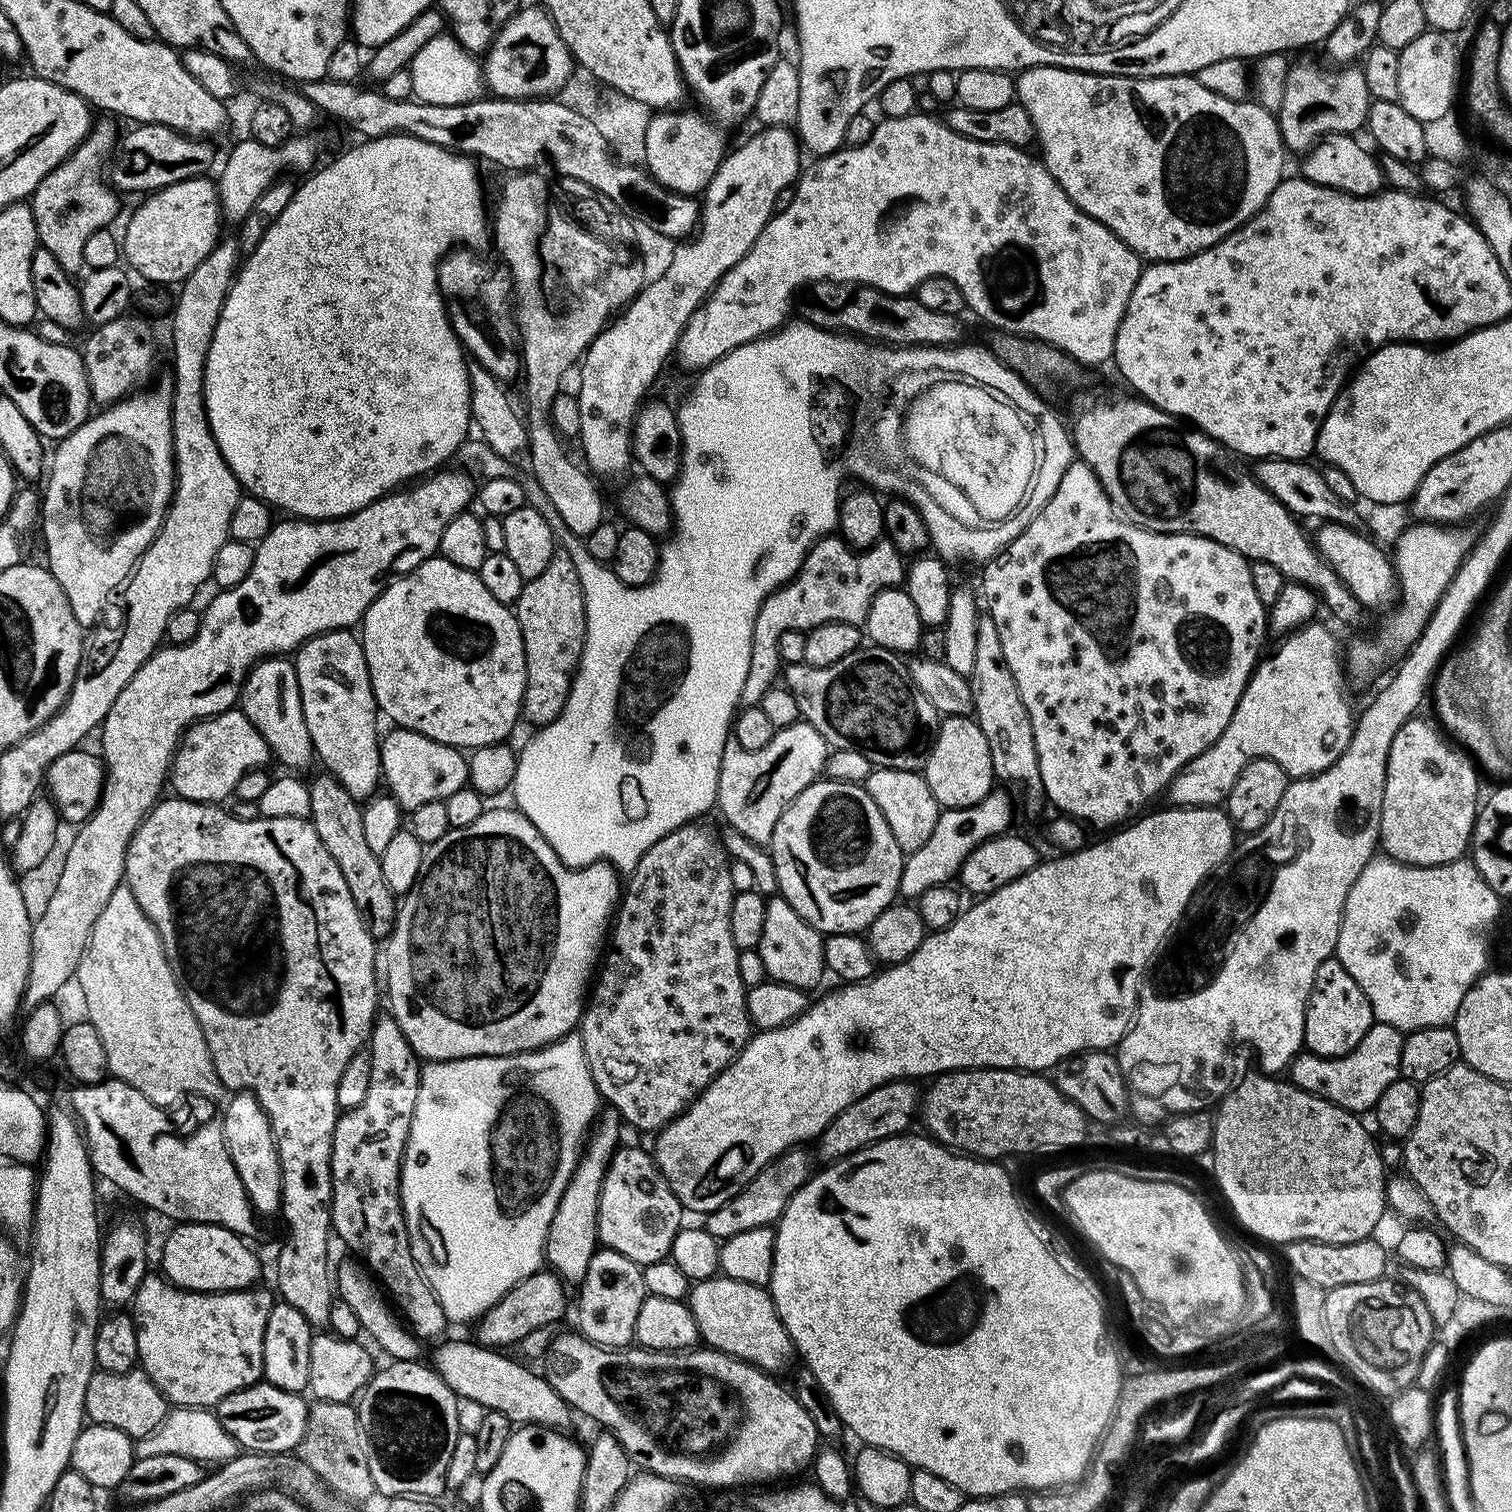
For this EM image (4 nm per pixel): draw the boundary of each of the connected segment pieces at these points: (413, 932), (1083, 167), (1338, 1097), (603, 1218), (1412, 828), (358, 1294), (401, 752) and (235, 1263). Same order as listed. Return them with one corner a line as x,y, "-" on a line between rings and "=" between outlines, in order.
509,806
509,808
489,807
478,818
478,822
474,822
465,828
451,828
449,832
442,834
442,838
438,838
438,842
427,845
424,850
424,857
422,858
422,866
418,870
418,878
414,882
412,889
410,889
409,892
403,893
402,899
399,901
396,910
396,927
392,929
391,936
387,937
386,945
388,944
388,949
386,949
385,952
383,949
382,952
382,976
383,979
384,976
388,979
386,1004
388,1000
389,1006
392,1007
389,1008
390,1014
398,1022
398,1026
402,1026
402,1034
406,1034
406,1038
410,1042
412,1049
416,1051
417,1057
419,1057
421,1061
431,1062
433,1060
465,1060
471,1056
516,1056
519,1052
533,1052
536,1048
546,1048
549,1044
554,1043
555,1040
561,1040
563,1036
569,1035
569,1033
579,1025
580,1017
584,1014
586,993
589,991
590,981
597,971
598,961
601,959
602,949
605,947
606,937
610,932
610,921
617,911
618,901
621,899
621,896
622,880
611,864
601,862
598,864
591,864
585,868
569,868
568,865
564,864
558,858
558,854
554,854
550,842
546,842
546,838
542,838
542,834
538,829
536,829
519,810
512,806
=
1037,64
1034,68
1025,68
1015,77
1016,100
1030,114
1030,120
1036,130
1035,139
1040,140
1042,163
1046,171
1056,179
1058,186
1066,190
1070,202
1081,208
1090,218
1102,222
1130,250
1148,262
1161,260
1187,260
1198,252
1213,248
1220,240
1225,240
1231,232
1241,228
1270,198
1273,190
1285,179
1284,156
1286,149
1280,133
1279,119
1268,112
1258,102
1245,98
1231,100
1206,90
1195,75
1187,76
1101,76
1098,72
1078,72
1071,68
1055,68
1053,64
=
1376,1022
1370,1030
1366,1030
1366,1038
1362,1038
1362,1042
1358,1042
1358,1046
1345,1056
1319,1056
1307,1050
1301,1051
1290,1065
1291,1083
1347,1112
1371,1113
1386,1086
1401,1079
1404,1037
1405,1033
1399,1032
1394,1026
=
617,1147
602,1182
598,1202
599,1243
618,1254
626,1254
626,1258
641,1266
667,1261
672,1255
674,1238
685,1223
686,1209
660,1173
653,1153
624,1147
=
1420,719
1407,720
1402,730
1394,734
1394,742
1390,746
1386,786
1382,794
1379,847
1383,855
1390,860
1397,860
1399,864
1433,868
1459,860
1469,851
1482,795
1480,780
1476,777
1477,765
1471,755
1457,747
1431,719
=
348,1258
352,1260
344,1261
334,1274
334,1282
336,1285
336,1292
339,1299
349,1303
353,1308
354,1314
357,1315
361,1329
367,1332
376,1340
377,1344
389,1355
392,1360
400,1361
419,1361
423,1356
422,1348
423,1343
412,1335
411,1331
401,1322
401,1319
395,1314
393,1307
389,1304
387,1297
383,1294
379,1283
372,1276
367,1267
357,1259
=
392,726
389,729
388,733
380,736
380,775
387,795
396,799
401,813
410,814
418,810
418,806
426,806
426,802
446,801
450,794
462,790
468,784
468,756
461,749
434,742
434,738
426,738
426,734
418,734
409,728
=
181,1224
164,1240
164,1249
160,1252
160,1268
165,1280
185,1292
241,1292
243,1288
253,1287
260,1276
260,1260
252,1253
245,1237
234,1234
222,1226
213,1224

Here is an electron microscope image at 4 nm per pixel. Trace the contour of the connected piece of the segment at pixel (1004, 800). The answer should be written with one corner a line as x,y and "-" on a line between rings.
993,790
974,806
946,808
941,811
930,839
923,846
918,846
918,850
907,853
900,879
901,897
918,898
934,886
949,883
975,848
982,846
982,842
986,842
990,837
1005,835
1011,829
1008,827
1012,824
1012,800
1000,791
1004,790

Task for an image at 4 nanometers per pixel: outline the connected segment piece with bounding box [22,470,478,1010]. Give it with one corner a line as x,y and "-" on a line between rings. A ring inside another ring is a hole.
437,470
403,490
389,492
370,506
337,520
284,518
281,524
280,521
273,523
269,532
255,545
254,566
250,566
250,574
246,574
238,586
217,591
208,609
203,609
198,634
185,644
157,648
138,674
126,682
126,690
118,694
98,732
98,752
106,765
104,792
92,817
75,829
76,837
64,852
64,865
56,876
52,897
45,902
40,916
38,912
32,921
30,978
22,1001
25,1009
49,1003
56,998
52,996
58,995
68,980
70,984
75,977
94,930
94,922
98,922
98,914
102,914
106,902
110,902
110,894
121,887
130,838
134,838
140,823
161,799
160,791
170,780
172,757
185,732
197,720
229,711
239,701
244,679
259,660
295,653
310,638
321,636
323,632
338,632
351,629
351,624
359,625
369,606
388,589
389,582
412,572
419,564
437,555
442,530
450,526
450,518
465,511
471,500
473,503
478,492
477,481
472,481
466,473
444,471
448,470

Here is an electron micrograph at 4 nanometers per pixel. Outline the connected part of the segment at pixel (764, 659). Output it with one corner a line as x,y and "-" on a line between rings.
839,535
823,536
817,544
809,548
799,572
793,580
783,584
781,588
766,596
758,610
758,618
754,618
754,634
750,642
750,670
746,670
746,682
742,686
742,700
745,705
752,706
768,691
770,684
764,671
768,668
768,652
775,646
778,638
786,634
786,630
798,630
807,633
818,626
826,626
830,622
846,622
857,626
863,625
870,614
870,606
874,598
882,590
898,588
906,580
906,558
887,538
879,540
869,548
851,548

